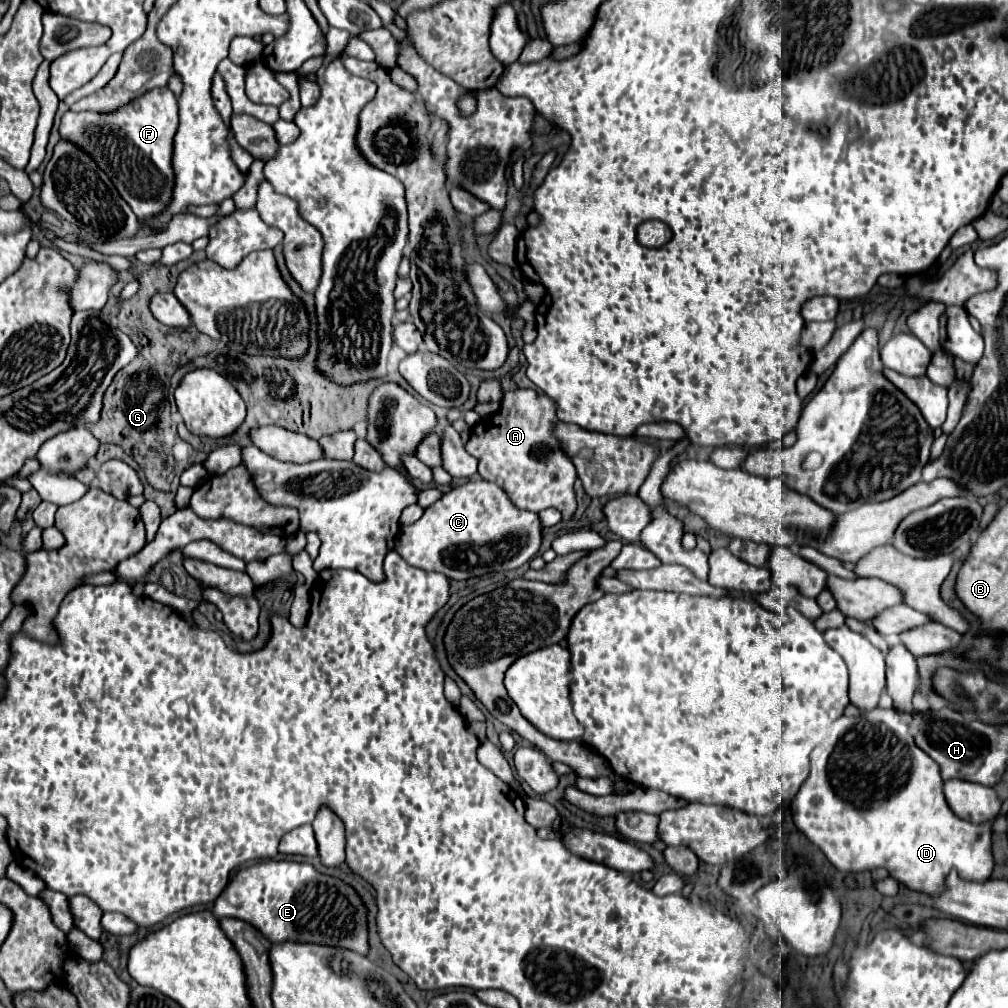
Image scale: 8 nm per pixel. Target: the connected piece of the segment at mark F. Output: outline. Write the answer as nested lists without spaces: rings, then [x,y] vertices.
[[[150,89],[126,107],[116,109],[116,113],[74,113],[66,111],[60,121],[60,137],[64,141],[76,143],[84,153],[88,153],[96,165],[104,169],[120,197],[132,207],[138,221],[158,215],[166,209],[172,187],[172,139],[178,129],[178,103],[176,95],[164,89]]]

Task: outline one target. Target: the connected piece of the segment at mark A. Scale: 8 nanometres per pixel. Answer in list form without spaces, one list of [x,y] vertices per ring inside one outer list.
[[[516,389],[504,395],[502,407],[498,413],[480,419],[472,431],[470,439],[466,443],[466,451],[478,459],[478,473],[496,485],[500,485],[516,507],[538,513],[540,509],[554,507],[560,513],[564,513],[564,523],[568,523],[574,517],[576,511],[576,499],[574,499],[574,481],[576,481],[576,469],[572,467],[572,461],[564,451],[560,449],[558,439],[552,435],[552,427],[556,425],[556,405],[552,399],[548,399],[544,393],[536,393],[532,389]]]

